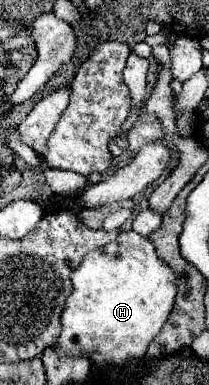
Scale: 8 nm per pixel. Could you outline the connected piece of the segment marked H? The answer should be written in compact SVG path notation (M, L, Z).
M121 231L119 237L109 245L89 251L81 267L73 271L71 281L73 293L67 297L67 305L61 315L63 333L55 347L61 355L85 353L95 363L123 363L127 359L143 357L153 337L165 325L177 295L177 275L165 261L157 257L155 245L135 231Z

